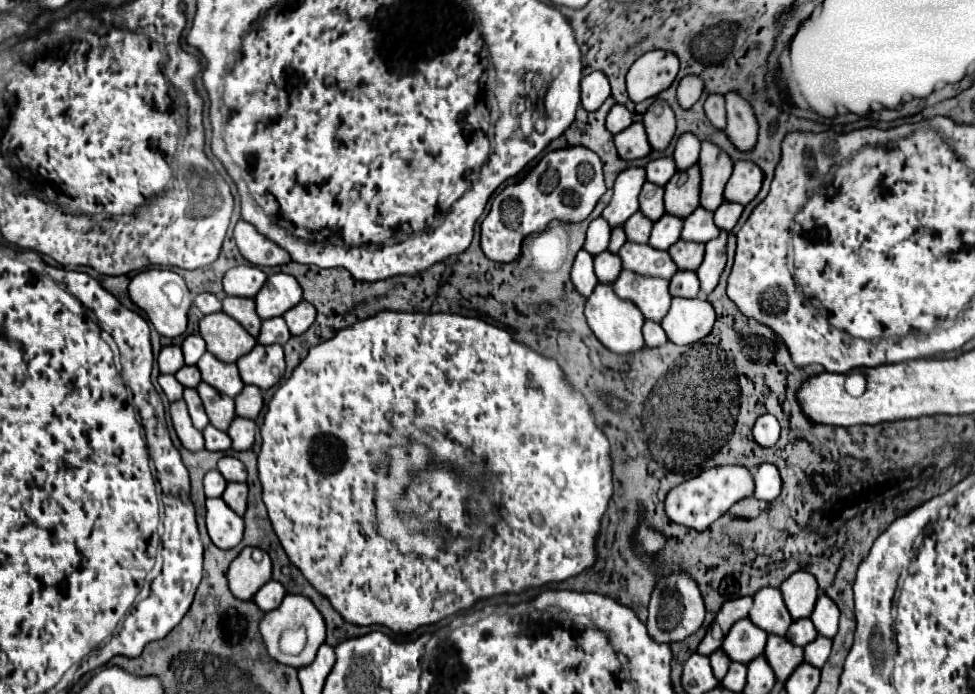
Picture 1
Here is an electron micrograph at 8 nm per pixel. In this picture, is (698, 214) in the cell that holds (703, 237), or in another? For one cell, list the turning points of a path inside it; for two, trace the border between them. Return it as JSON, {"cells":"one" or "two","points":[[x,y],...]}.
{"cells":"one","points":[[700,234]]}

